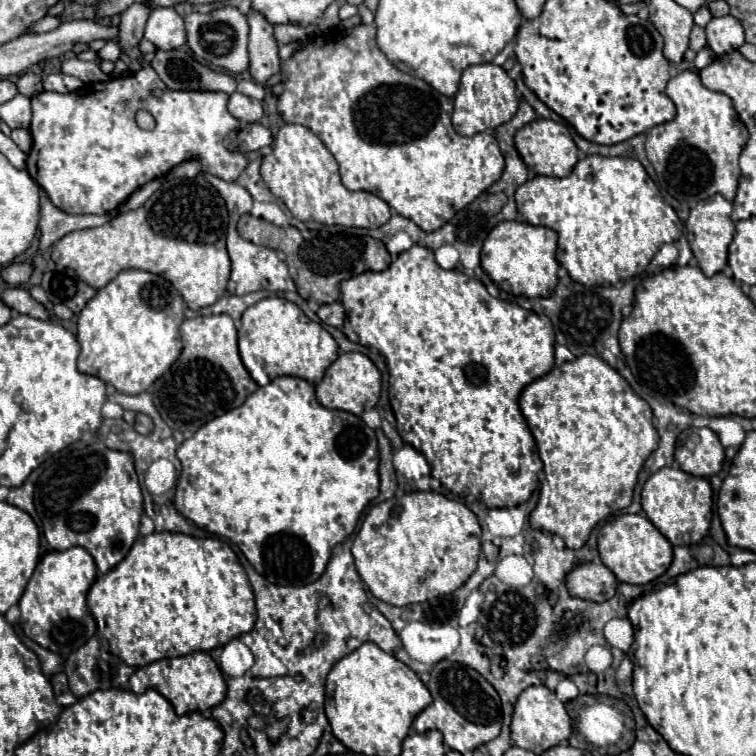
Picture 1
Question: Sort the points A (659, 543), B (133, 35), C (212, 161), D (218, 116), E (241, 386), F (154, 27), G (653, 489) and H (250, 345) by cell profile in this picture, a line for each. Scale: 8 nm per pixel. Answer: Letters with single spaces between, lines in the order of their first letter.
A
B
C D
E
F
G
H

